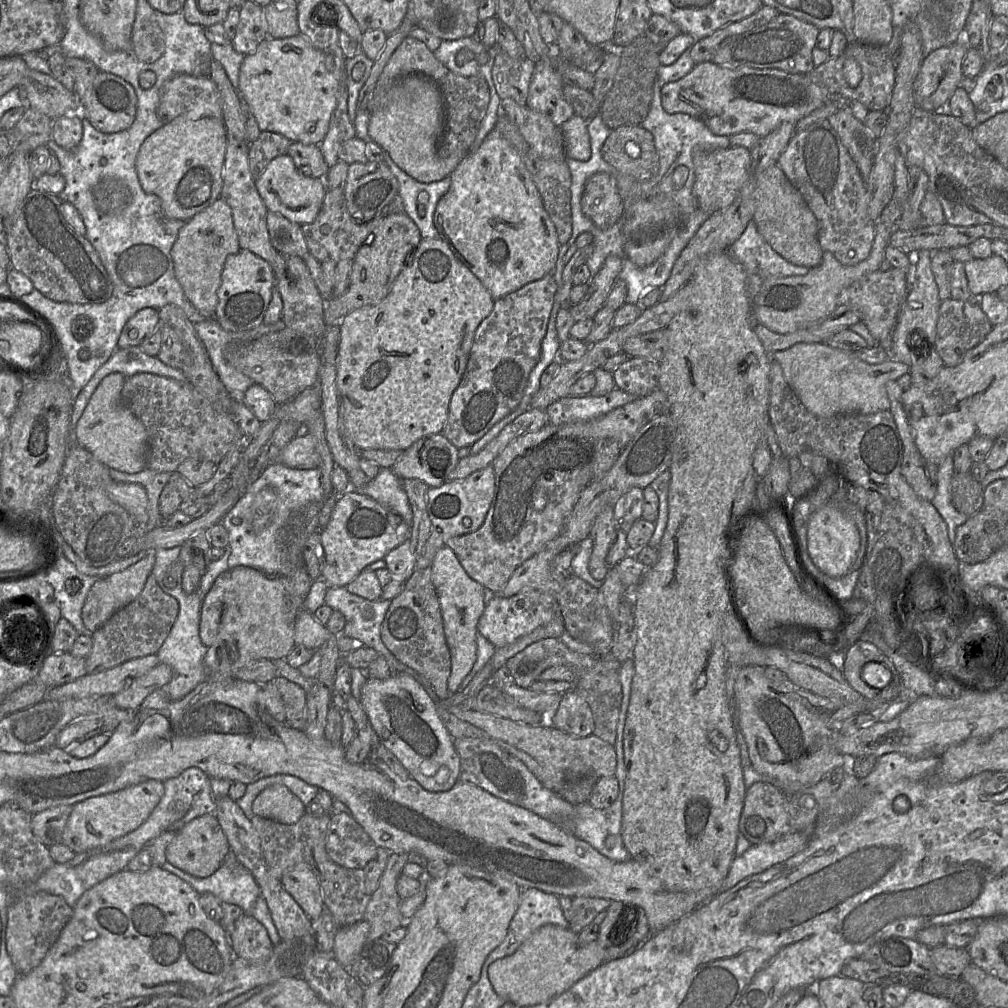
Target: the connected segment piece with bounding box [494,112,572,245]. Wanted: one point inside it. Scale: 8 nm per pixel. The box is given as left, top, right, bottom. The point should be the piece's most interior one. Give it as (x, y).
(552, 178)

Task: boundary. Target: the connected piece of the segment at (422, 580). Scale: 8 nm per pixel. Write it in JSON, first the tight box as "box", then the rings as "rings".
{"box":[381,567,451,700],"rings":[[[432,567],[415,570],[406,581],[404,591],[391,600],[381,626],[381,639],[397,660],[430,682],[437,699],[445,700],[451,695],[448,689],[451,655],[445,637],[440,602],[431,575]]]}

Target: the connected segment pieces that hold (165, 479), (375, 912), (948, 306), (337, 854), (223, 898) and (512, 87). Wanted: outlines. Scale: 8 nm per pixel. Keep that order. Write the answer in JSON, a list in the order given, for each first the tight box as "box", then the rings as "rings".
[{"box":[109,468,172,535],"rings":[[[109,468],[110,477],[113,481],[118,483],[136,483],[141,485],[147,493],[148,497],[148,515],[149,520],[145,527],[137,526],[137,535],[144,531],[150,531],[158,525],[163,525],[164,522],[159,513],[158,500],[164,486],[169,482],[172,473],[170,472],[156,472],[150,469],[135,474],[121,472]]]},{"box":[364,853,408,940],"rings":[[[391,853],[379,885],[371,896],[364,918],[370,924],[367,940],[381,938],[390,930],[406,926],[400,912],[402,899],[397,891],[397,880],[408,861],[406,853]]]},{"box":[934,298,993,367],"rings":[[[949,298],[940,303],[934,347],[944,365],[954,367],[962,362],[969,350],[986,338],[992,328],[993,325],[989,322],[977,300],[962,301]]]},{"box":[326,813,378,869],"rings":[[[331,813],[326,851],[335,863],[349,869],[363,869],[376,857],[377,850],[378,846],[350,813]]]},{"box":[161,850,262,915],"rings":[[[232,850],[219,869],[207,878],[192,876],[168,861],[161,867],[188,882],[199,894],[212,893],[221,902],[235,904],[249,915],[257,899],[262,897],[253,875],[238,861]]]},{"box":[491,49,535,105],"rings":[[[500,49],[491,70],[492,80],[500,99],[510,98],[520,105],[526,105],[534,69],[535,63],[527,57],[513,59]]]}]

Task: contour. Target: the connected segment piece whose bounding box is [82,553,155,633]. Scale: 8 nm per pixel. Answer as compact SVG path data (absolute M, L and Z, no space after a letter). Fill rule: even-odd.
M149 553L123 571L95 582L82 609L82 619L88 631L94 633L113 614L139 596L154 562L154 553Z

